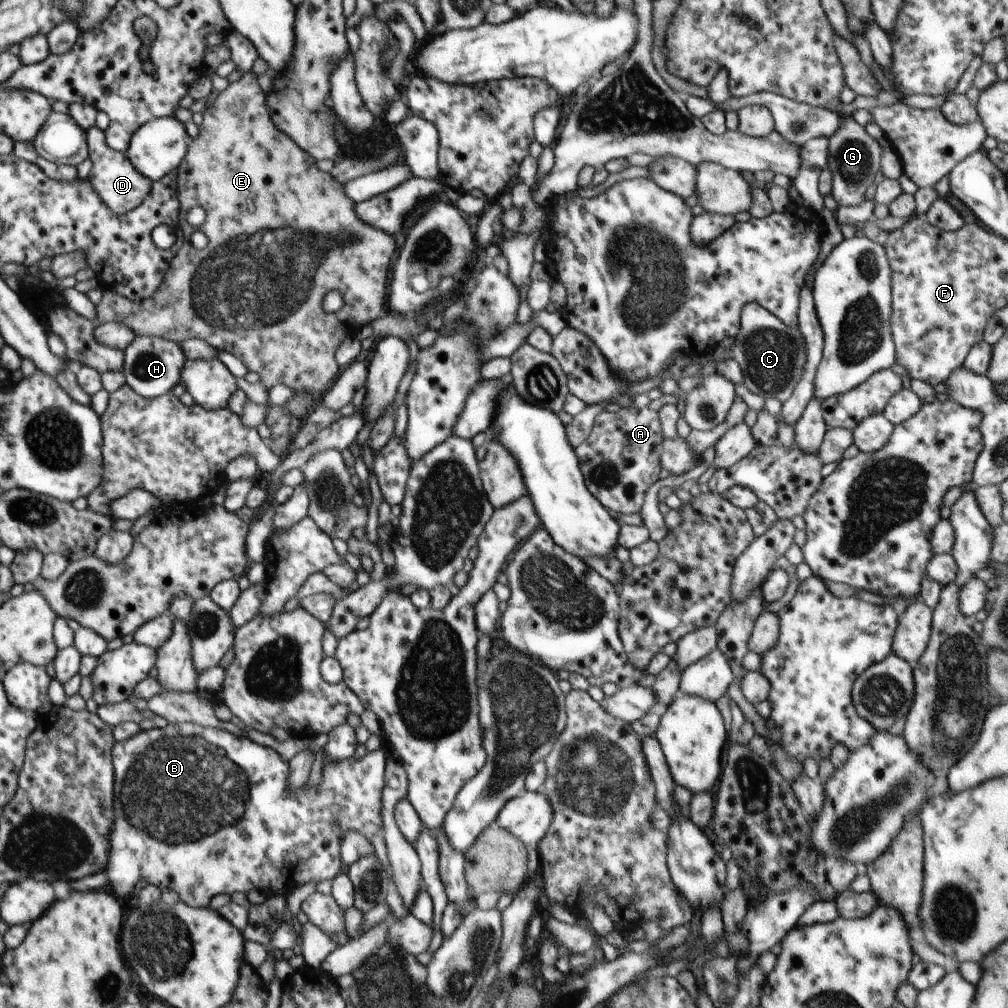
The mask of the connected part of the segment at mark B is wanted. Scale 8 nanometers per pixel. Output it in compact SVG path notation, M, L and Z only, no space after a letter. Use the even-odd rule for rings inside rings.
M176 723L168 724L161 729L142 729L133 737L122 742L116 741L111 753L115 772L114 824L108 837L110 854L108 854L106 876L108 876L108 882L112 884L116 896L120 896L120 898L128 898L134 894L134 885L138 880L147 880L150 885L156 885L161 892L174 890L182 901L192 907L208 907L209 901L216 894L231 895L233 892L248 894L250 890L260 890L266 897L270 895L286 896L295 886L301 886L306 882L317 884L322 880L333 879L337 874L344 872L345 868L340 856L340 839L346 831L359 832L370 840L374 834L383 828L381 810L387 757L382 748L375 752L368 752L361 760L354 758L345 761L324 760L323 778L320 786L310 787L307 783L302 789L289 788L289 763L284 761L278 752L271 747L258 745L250 739L238 738L220 728L204 727L196 723Z

